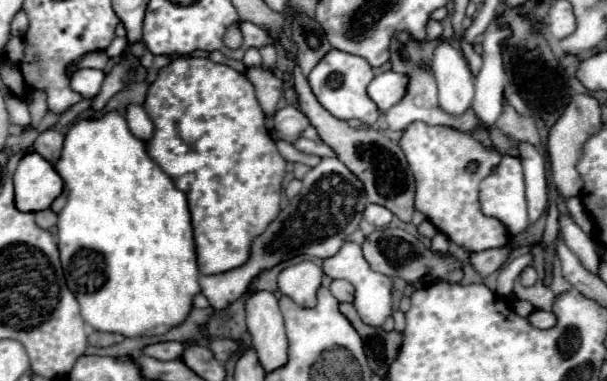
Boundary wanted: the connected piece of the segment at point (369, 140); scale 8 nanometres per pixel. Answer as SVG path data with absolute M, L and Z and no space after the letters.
M299 65L293 67L293 89L295 89L297 99L299 99L299 111L317 129L321 141L335 151L337 159L341 163L345 163L345 167L349 167L349 171L353 171L353 175L357 175L357 179L361 179L361 183L365 187L367 201L387 207L403 223L409 223L411 215L415 211L415 207L413 207L415 181L413 181L413 173L411 173L411 169L409 169L409 165L405 161L405 155L399 149L399 145L393 143L391 139L387 139L381 131L377 131L373 127L359 127L359 129L355 129L347 121L333 117L315 99L305 75L299 69Z

